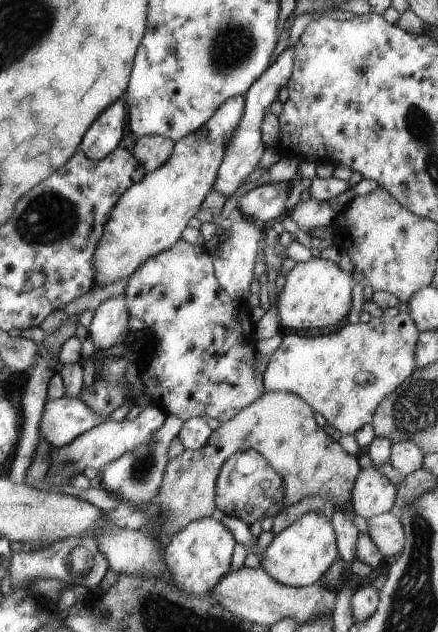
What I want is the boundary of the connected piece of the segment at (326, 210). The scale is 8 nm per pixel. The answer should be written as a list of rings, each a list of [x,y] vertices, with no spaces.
[[[310,198],[307,201],[300,201],[293,209],[290,210],[290,214],[286,214],[291,217],[298,227],[308,233],[313,230],[319,229],[319,227],[327,227],[335,213],[327,202],[320,202],[316,199]]]

